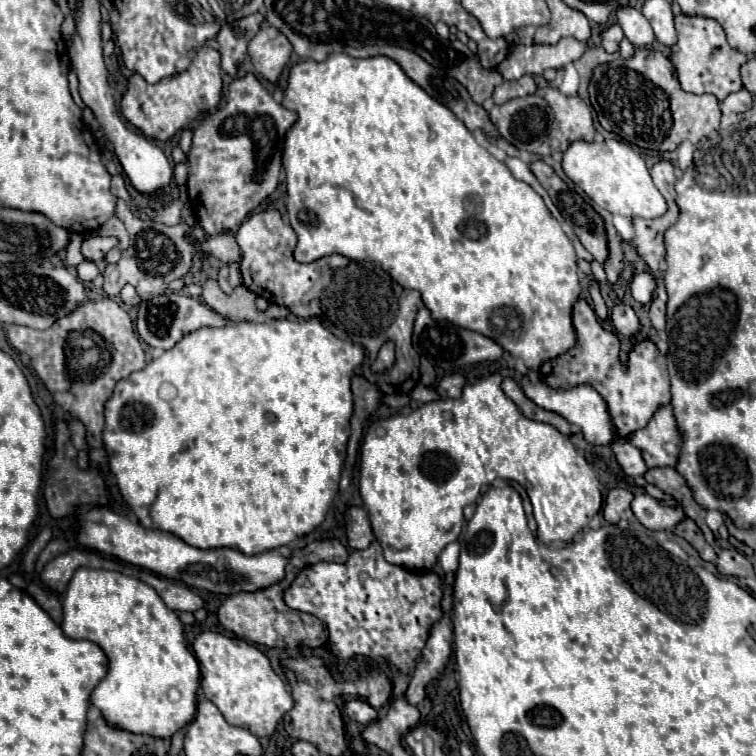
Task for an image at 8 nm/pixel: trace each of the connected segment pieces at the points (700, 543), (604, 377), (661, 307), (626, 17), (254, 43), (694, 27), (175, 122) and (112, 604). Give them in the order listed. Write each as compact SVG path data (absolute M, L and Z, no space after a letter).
M689 518L681 520L681 522L675 526L673 532L675 532L675 536L687 540L687 542L699 552L699 556L701 556L703 560L707 560L707 562L715 562L715 558L717 558L717 556L715 556L715 550L705 542L701 530L697 528L697 524L695 524L693 520L689 520Z
M579 298L573 304L573 326L577 332L575 348L543 362L539 370L541 380L557 390L569 390L579 384L593 386L607 402L607 410L615 426L615 436L629 438L639 428L645 428L651 416L671 400L665 358L649 338L641 338L633 344L625 362L621 362L617 334L603 326L585 298Z
M653 296L653 300L651 300L649 318L651 318L651 324L653 324L657 330L663 330L663 328L665 328L665 302L659 300L657 296Z
M623 6L617 10L617 20L625 32L625 38L635 48L647 48L655 40L651 24L647 22L647 18L639 10L635 10L631 6Z
M265 26L249 44L249 56L255 70L269 82L277 82L281 70L293 52L291 42L275 26Z
M679 14L675 16L675 28L677 28L677 44L671 46L671 62L677 70L683 90L693 94L713 94L721 102L731 92L743 88L739 68L743 62L747 62L747 56L729 46L719 22L703 16Z
M203 46L191 58L189 70L175 74L171 80L163 80L157 84L147 84L139 74L133 74L127 80L127 92L121 100L121 114L127 122L139 128L147 138L157 142L175 142L177 134L191 126L203 112L215 108L221 100L221 56L215 48Z
M79 568L63 598L63 634L73 640L95 642L109 658L107 676L95 686L91 704L101 710L107 724L125 728L133 734L153 738L171 738L179 728L187 726L195 716L195 694L199 688L199 662L187 650L183 640L183 626L173 610L169 610L159 594L141 580L109 570Z

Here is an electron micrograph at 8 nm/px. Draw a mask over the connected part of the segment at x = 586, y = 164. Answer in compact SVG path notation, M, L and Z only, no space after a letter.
M577 140L573 142L565 152L563 152L563 172L585 192L593 204L605 208L611 214L612 224L617 232L622 237L624 242L624 235L626 229L629 229L630 236L633 236L634 231L631 231L632 217L641 216L641 218L659 218L663 216L663 212L667 210L665 198L661 196L661 192L655 188L649 170L645 166L645 160L627 144L621 140L593 140L593 142L585 142L585 140Z

